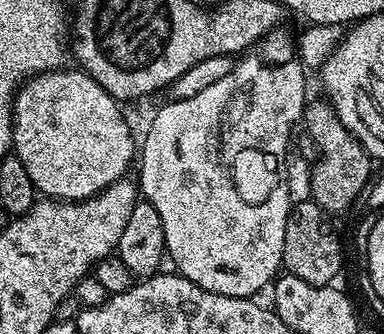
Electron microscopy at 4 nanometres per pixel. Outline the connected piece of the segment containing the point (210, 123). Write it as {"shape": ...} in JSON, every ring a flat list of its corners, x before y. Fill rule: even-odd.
{"shape":[[284,29,269,31,263,39,257,41,255,47,243,52,233,62,230,73,226,73,226,77,222,77,222,81,214,81,214,85,202,89,202,93,198,93,195,97,186,97,186,101,173,99,165,102,165,107,157,109,156,116,153,117,152,124,149,125,148,132,144,135,144,143,142,139,142,146,138,151,138,167,140,163,138,191,150,205,154,205,154,209,158,209,158,217,162,217,167,258,170,263,172,259,173,265,176,266,173,268,179,274,185,275,190,281,194,281,194,285,198,285,210,293,239,299,256,297,259,296,258,293,264,286,267,288,281,274,284,261,286,221,289,211,294,206,288,192,287,159,294,132,304,117,306,106,304,74,306,74,306,68,296,54,296,39,288,36]]}

